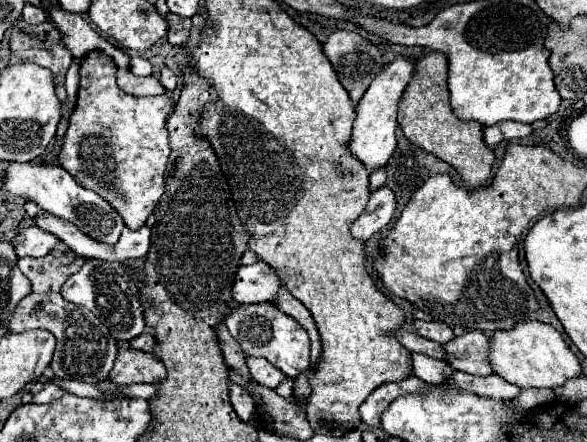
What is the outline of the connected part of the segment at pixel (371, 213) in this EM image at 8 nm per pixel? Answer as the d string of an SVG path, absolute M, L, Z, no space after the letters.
M380 187L370 195L370 201L364 209L364 213L358 217L358 221L350 227L350 233L354 239L366 241L376 231L386 227L396 211L396 199L394 193L388 187Z

